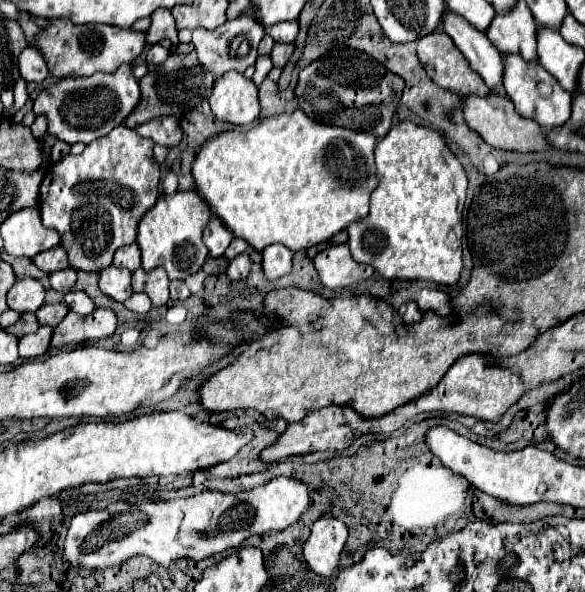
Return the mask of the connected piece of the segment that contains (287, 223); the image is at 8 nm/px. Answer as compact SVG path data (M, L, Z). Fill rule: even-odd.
M297 108L291 114L279 114L275 118L265 118L251 130L231 130L231 132L221 132L215 134L211 140L203 144L203 148L197 152L197 158L193 162L193 178L197 184L199 194L205 198L205 202L215 210L215 214L225 222L225 226L237 236L247 240L255 250L263 250L269 244L283 244L293 252L305 250L309 246L315 246L319 242L329 240L337 232L345 230L351 222L365 218L369 212L369 194L377 186L377 176L375 176L375 160L373 160L373 150L375 150L377 138L365 132L355 132L349 128L339 128L339 126L329 126L323 124L315 118L309 118L301 108Z

